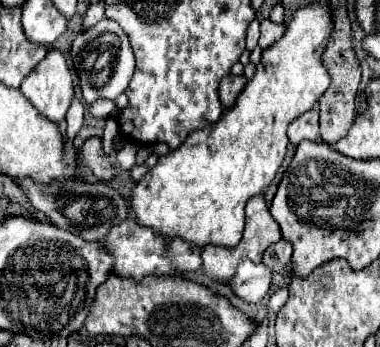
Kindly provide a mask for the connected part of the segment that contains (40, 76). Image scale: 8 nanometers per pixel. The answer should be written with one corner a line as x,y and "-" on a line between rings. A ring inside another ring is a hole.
50,49
48,55
32,69
32,73
24,77
20,91
48,121
66,121
66,113
74,99
74,87
62,53

